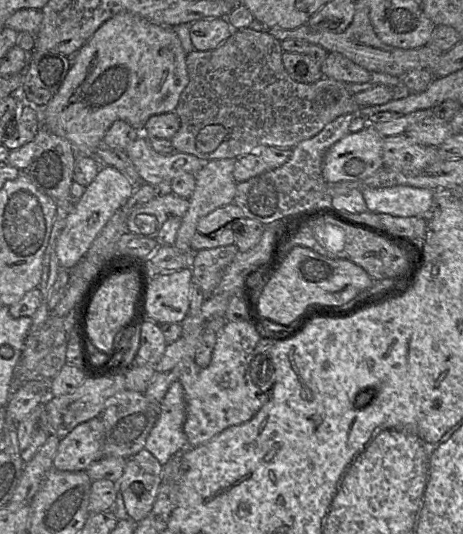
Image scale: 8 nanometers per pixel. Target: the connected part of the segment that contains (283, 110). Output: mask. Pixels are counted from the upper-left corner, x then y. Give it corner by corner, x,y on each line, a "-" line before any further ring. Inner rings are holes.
248,27
234,30
230,37
213,50
194,50
187,54
189,82
182,91
174,110
180,126
171,138
175,152
187,153
199,159
236,159
251,153
258,146
293,148
299,142
318,134
338,116
357,114
361,106
346,88
346,83
323,76
313,83
295,81
282,62
281,41
268,32

